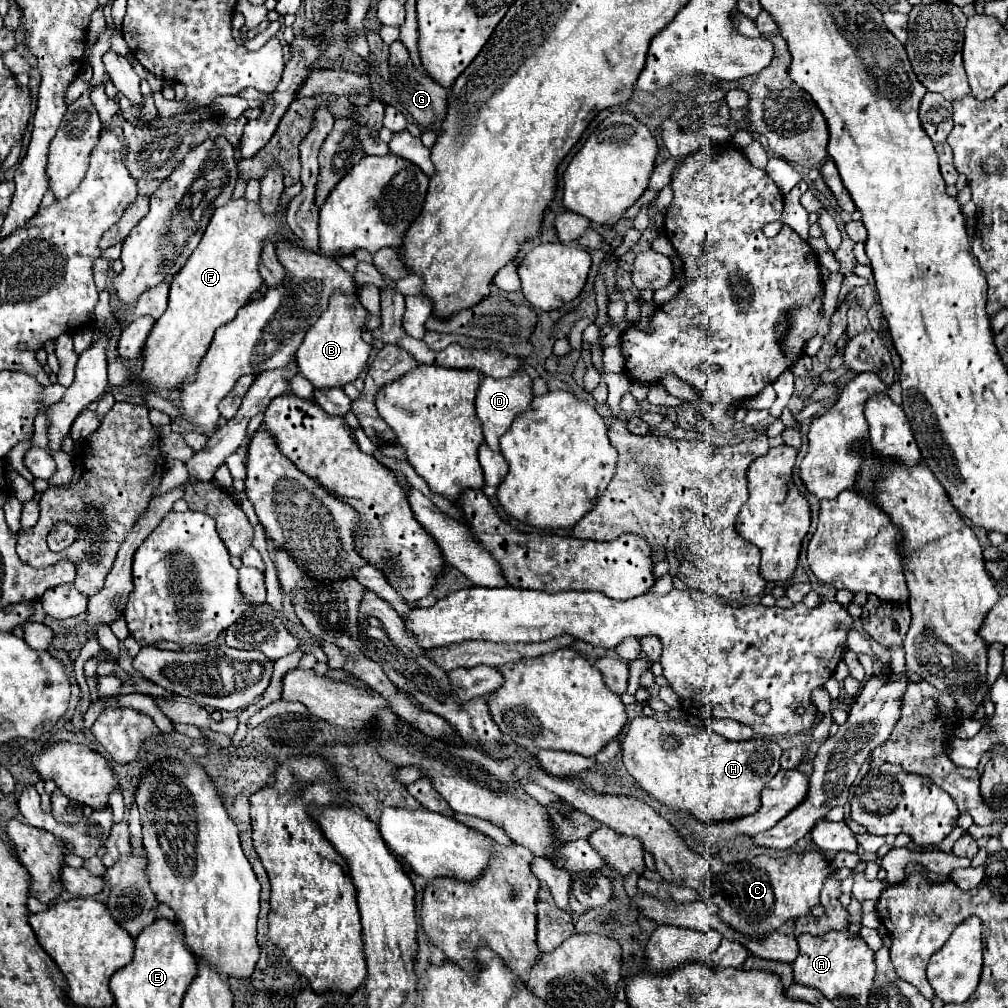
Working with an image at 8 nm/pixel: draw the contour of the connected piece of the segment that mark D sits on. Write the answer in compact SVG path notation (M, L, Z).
M519 369L513 371L511 377L505 379L495 379L495 377L483 377L479 389L477 389L477 399L475 399L475 409L477 409L477 417L481 419L483 425L483 435L485 435L485 443L493 449L499 451L499 437L511 427L513 419L517 415L521 415L523 411L527 411L531 407L533 401L533 391L531 391L531 377Z

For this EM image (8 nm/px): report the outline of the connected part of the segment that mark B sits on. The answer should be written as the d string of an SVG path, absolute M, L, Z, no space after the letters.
M333 293L329 299L329 307L317 323L309 329L305 335L305 341L297 349L297 367L299 373L315 387L315 389L333 389L333 387L343 387L359 377L359 373L365 369L371 345L363 341L363 325L365 325L367 311L359 303L357 295L343 295L343 293Z

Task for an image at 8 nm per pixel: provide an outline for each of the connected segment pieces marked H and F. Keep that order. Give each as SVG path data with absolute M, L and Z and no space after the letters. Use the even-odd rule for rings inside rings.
M637 717L629 723L629 731L621 741L623 765L627 773L655 799L663 801L673 809L683 809L685 813L705 821L719 823L727 819L737 819L743 815L751 815L759 809L759 793L767 781L775 777L779 771L781 747L769 737L753 737L749 741L729 741L705 727L683 725L673 719L651 719Z
M245 197L231 199L219 207L197 249L191 253L183 269L173 277L169 291L169 307L155 321L147 345L143 349L143 371L139 383L149 389L175 389L185 379L193 379L201 357L207 353L213 335L219 327L231 323L241 307L245 307L253 293L263 285L259 273L259 259L265 241L289 241L295 243L291 229L281 221L281 213L287 211L287 203L279 199L277 211L265 215L259 201L247 201Z

